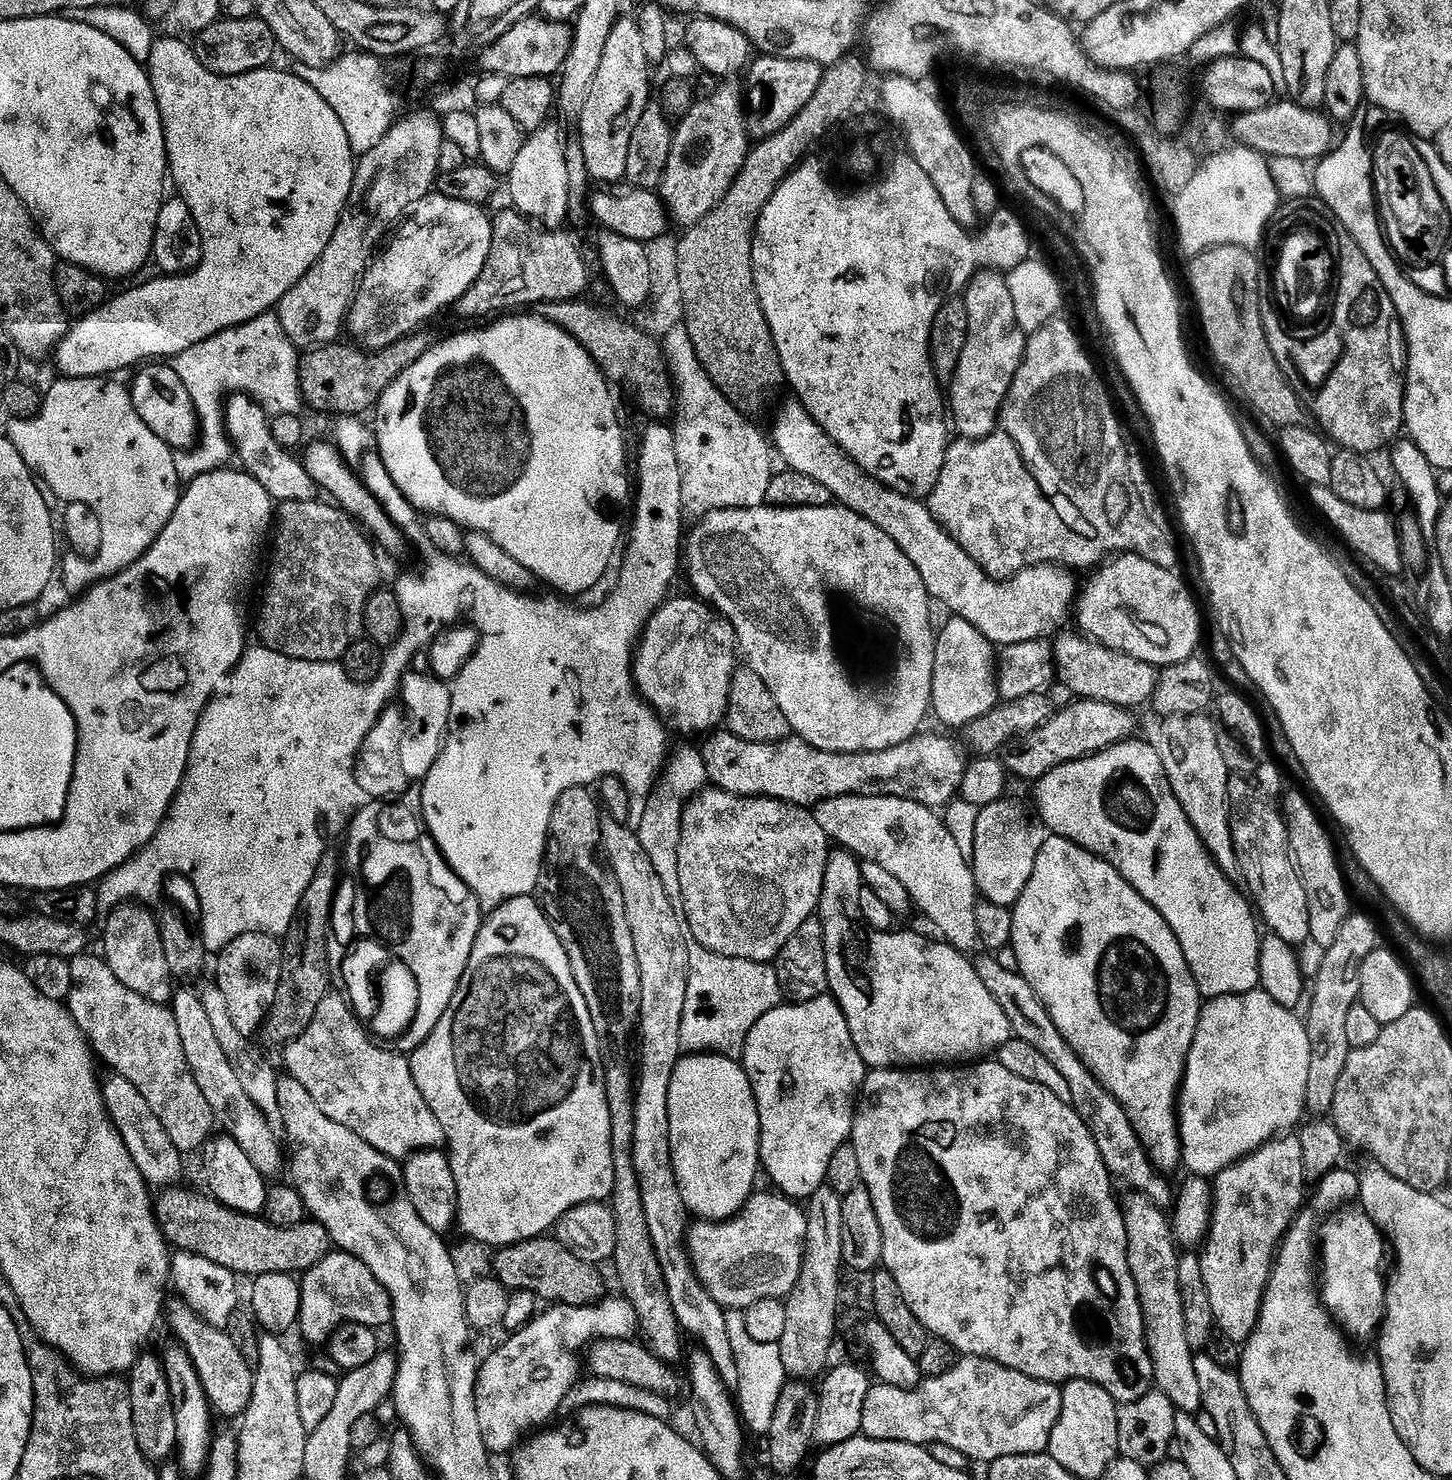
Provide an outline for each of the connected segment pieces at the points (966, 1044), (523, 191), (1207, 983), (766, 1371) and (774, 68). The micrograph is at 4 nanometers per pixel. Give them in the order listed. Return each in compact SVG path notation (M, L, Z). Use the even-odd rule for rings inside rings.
M847 850L829 851L826 862L826 878L822 882L822 898L818 915L824 927L824 941L826 942L826 974L828 975L828 992L833 1000L840 1005L842 1014L850 1026L850 1038L854 1038L854 1046L858 1054L864 1060L869 1069L878 1068L899 1068L901 1066L911 1066L913 1069L927 1068L929 1066L956 1066L961 1062L972 1062L977 1058L984 1058L987 1052L995 1053L1004 1043L1014 1035L1010 1020L1002 1010L1002 1006L995 1001L993 994L986 990L977 972L977 965L968 960L965 953L959 952L947 942L935 944L932 940L927 940L924 936L919 936L916 932L871 932L864 925L864 920L860 917L860 891L865 891L866 885L860 873L861 861L853 853Z
M548 122L543 128L525 139L518 158L514 158L506 176L506 192L512 195L515 211L536 222L560 220L568 212L568 191L572 188L572 176L568 173L568 152L564 149L564 136Z
M1140 738L1126 740L1123 744L1116 744L1114 747L1106 749L1105 752L1095 752L1092 756L1087 756L1081 760L1075 760L1074 762L1063 764L1054 770L1050 770L1041 780L1035 781L1034 788L1036 788L1037 808L1035 808L1035 811L1038 813L1040 819L1043 820L1044 827L1048 829L1049 833L1073 840L1075 844L1082 845L1089 852L1095 852L1096 855L1108 861L1109 864L1113 864L1122 873L1128 885L1142 898L1146 898L1146 902L1150 902L1155 906L1162 914L1162 918L1166 918L1170 930L1174 930L1174 934L1182 946L1182 954L1190 966L1192 977L1196 980L1196 985L1200 988L1201 997L1241 996L1244 992L1257 991L1260 983L1260 942L1262 939L1262 932L1256 929L1256 920L1258 924L1257 913L1254 911L1249 897L1247 895L1244 897L1232 885L1235 883L1224 875L1224 871L1214 863L1211 854L1205 850L1204 844L1198 838L1198 834L1190 822L1190 818L1186 818L1186 814L1182 810L1182 806L1170 786L1168 775L1162 766L1162 758L1160 757L1159 751L1153 745L1151 748L1150 745L1143 744Z
M728 1312L728 1329L730 1330L730 1346L734 1346L734 1358L738 1358L739 1389L738 1410L745 1425L754 1431L767 1434L774 1422L774 1410L778 1410L778 1398L786 1383L786 1365L783 1362L778 1344L754 1342L750 1334L746 1334L743 1326L739 1326L739 1313Z
M767 55L761 60L760 57L753 59L746 72L746 123L749 137L756 142L781 132L804 109L806 102L814 98L814 90L818 90L818 82L822 82L824 77L824 68L809 60L791 60L785 56Z

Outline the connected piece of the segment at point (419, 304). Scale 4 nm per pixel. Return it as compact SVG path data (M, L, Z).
M429 194L425 200L414 205L410 215L399 225L395 233L396 241L375 257L368 275L362 281L354 311L350 316L350 332L361 340L361 345L369 344L364 346L372 350L385 348L395 340L400 340L427 325L424 324L427 320L434 319L455 300L456 303L463 301L468 294L468 287L479 278L484 263L488 261L490 241L494 235L494 220L484 211L483 207L439 194Z

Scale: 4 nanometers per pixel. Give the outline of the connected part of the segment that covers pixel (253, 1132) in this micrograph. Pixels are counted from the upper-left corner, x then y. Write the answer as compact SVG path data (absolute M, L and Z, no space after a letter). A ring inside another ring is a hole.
M180 986L175 989L170 1007L174 1014L174 1022L178 1022L178 1034L182 1038L182 1050L186 1054L186 1062L194 1074L194 1082L198 1082L198 1090L211 1104L213 1109L228 1108L228 1116L232 1119L232 1136L235 1147L240 1148L254 1162L254 1166L265 1174L276 1172L286 1164L286 1156L282 1151L282 1145L275 1140L269 1123L258 1108L246 1096L242 1085L238 1080L238 1074L234 1072L230 1061L222 1050L221 1043L213 1031L213 1023L206 1014L201 993L191 992L188 986Z

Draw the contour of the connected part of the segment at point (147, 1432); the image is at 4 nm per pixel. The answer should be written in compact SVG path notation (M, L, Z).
M145 1351L136 1359L130 1373L130 1398L134 1410L134 1430L138 1434L138 1442L145 1456L153 1462L164 1462L168 1456L178 1448L176 1435L178 1434L178 1422L175 1421L177 1401L171 1390L171 1384L167 1380L163 1359L154 1353Z

